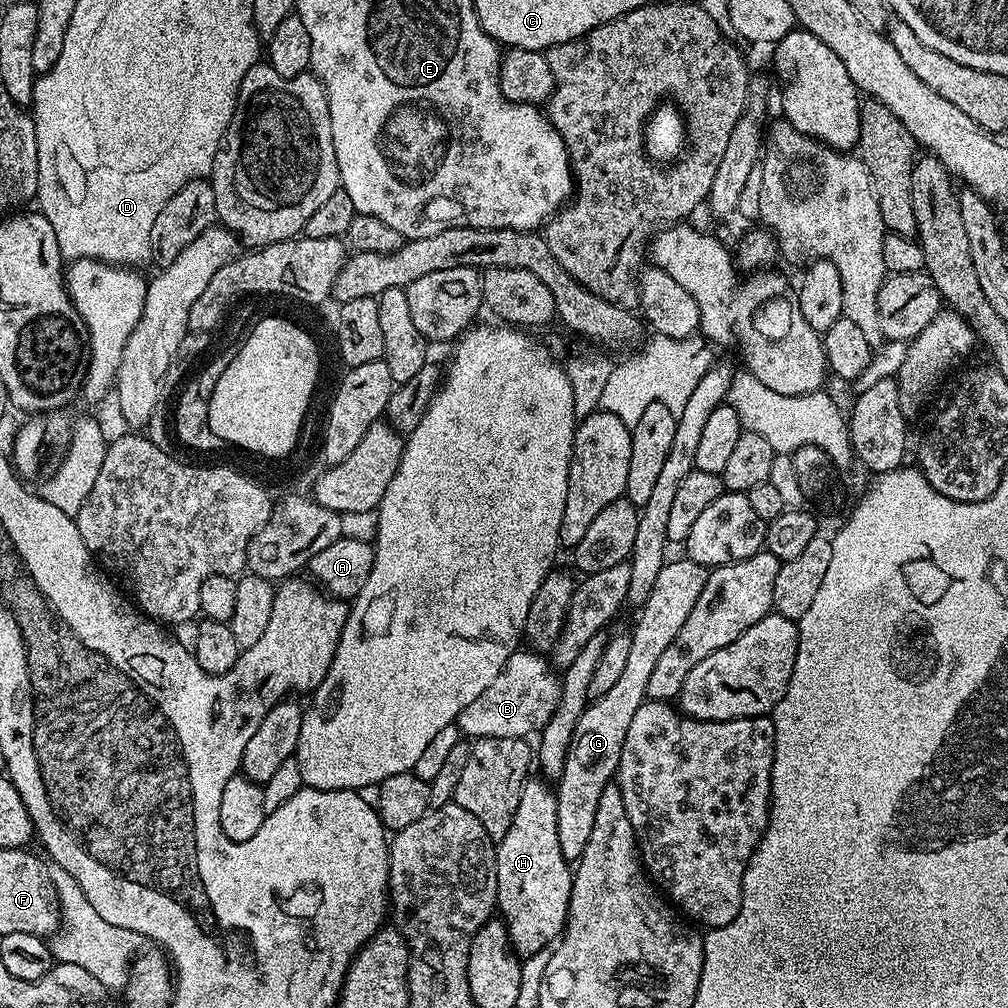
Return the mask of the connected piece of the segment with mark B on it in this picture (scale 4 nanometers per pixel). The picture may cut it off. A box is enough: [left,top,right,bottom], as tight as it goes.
[458,650,561,738]

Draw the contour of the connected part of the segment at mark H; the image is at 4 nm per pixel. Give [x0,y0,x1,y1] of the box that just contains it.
[496,778,573,958]

